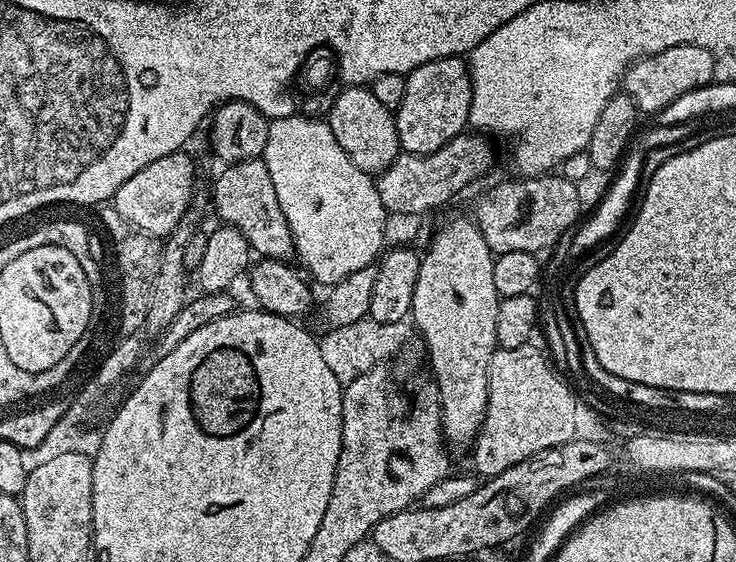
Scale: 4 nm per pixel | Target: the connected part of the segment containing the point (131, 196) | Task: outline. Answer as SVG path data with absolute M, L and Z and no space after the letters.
M181 150L166 154L166 158L158 158L158 162L142 166L134 178L126 178L126 182L118 186L114 207L126 222L157 238L167 237L176 229L180 219L194 204L192 187L196 184L196 168L186 153Z

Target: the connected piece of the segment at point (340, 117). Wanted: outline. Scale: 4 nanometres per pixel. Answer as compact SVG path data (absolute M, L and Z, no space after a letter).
M344 86L341 89L332 104L332 109L326 113L330 130L334 138L338 138L338 146L346 150L350 162L354 162L358 170L369 174L386 171L402 152L396 133L396 117L393 109L382 106L382 102L374 98L371 87Z

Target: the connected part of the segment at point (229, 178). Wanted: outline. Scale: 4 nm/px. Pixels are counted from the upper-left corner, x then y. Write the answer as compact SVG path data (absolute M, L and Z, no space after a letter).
M263 159L238 162L219 170L220 177L212 188L212 200L216 203L217 214L224 219L221 221L229 228L237 228L253 253L260 252L256 254L270 260L291 261L294 256L292 235L282 206L278 206L278 194L274 194L274 182Z

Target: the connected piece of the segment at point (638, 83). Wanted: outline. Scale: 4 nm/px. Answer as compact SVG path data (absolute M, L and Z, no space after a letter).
M670 46L670 50L662 50L653 56L643 56L641 60L633 62L623 74L622 92L635 102L641 113L657 114L684 94L713 83L716 64L717 57L702 46Z

